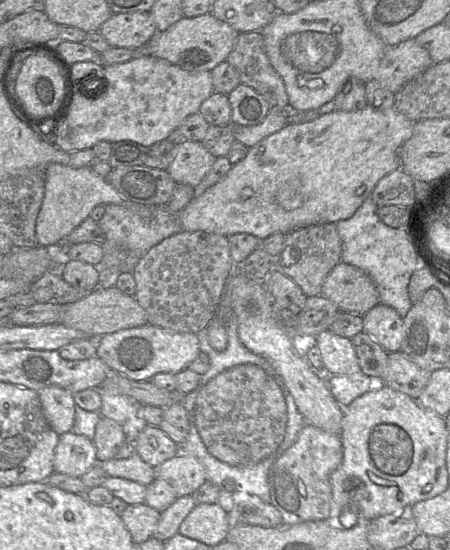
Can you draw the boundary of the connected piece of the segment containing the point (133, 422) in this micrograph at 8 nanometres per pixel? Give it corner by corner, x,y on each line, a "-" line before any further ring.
99,387
98,391
102,401
100,415
119,423
127,440
134,441
148,425
143,418
138,416
142,404
128,395
109,394
102,387

